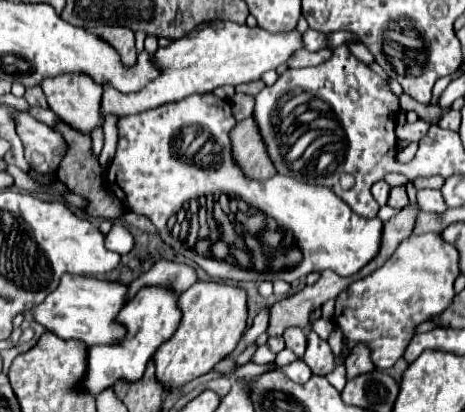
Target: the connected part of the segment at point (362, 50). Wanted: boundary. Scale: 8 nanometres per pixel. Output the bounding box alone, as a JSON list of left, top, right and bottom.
[347,40,373,64]

